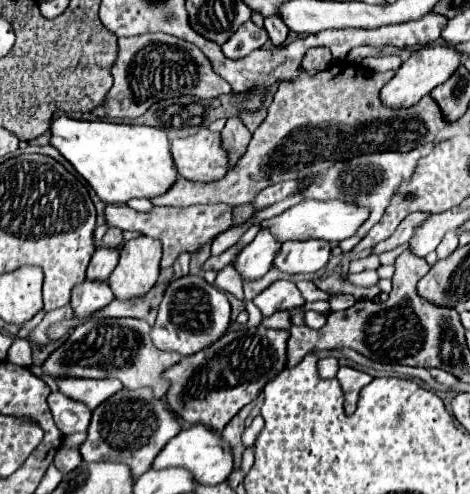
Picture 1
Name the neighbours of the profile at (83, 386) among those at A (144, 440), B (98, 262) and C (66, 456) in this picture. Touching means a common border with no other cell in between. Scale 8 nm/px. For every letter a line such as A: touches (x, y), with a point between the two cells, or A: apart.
A: touches (107, 399)
B: apart
C: apart

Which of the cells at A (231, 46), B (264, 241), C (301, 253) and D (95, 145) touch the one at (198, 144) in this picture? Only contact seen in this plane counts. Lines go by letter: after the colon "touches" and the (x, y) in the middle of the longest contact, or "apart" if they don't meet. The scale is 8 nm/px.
A: apart
B: apart
C: apart
D: touches (173, 159)

